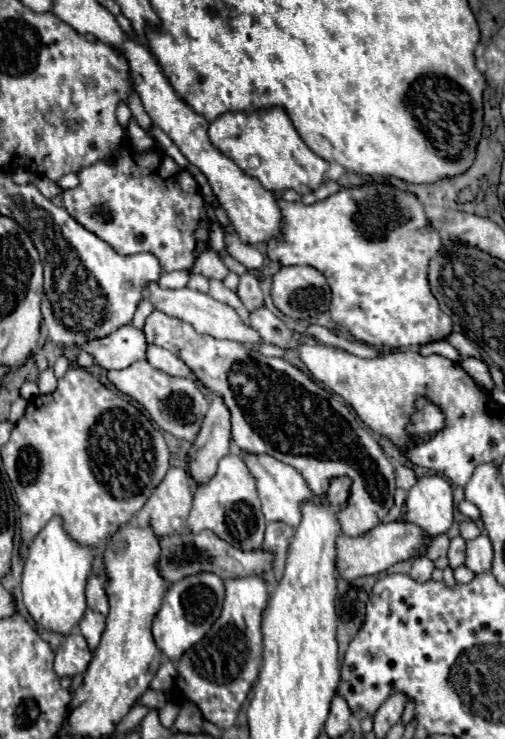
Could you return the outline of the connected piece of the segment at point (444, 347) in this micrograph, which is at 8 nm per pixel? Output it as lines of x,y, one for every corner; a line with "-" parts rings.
434,341
434,343
428,343
428,345
422,345
418,347
418,353
420,355
442,355
442,357
448,357
452,361
460,361
460,353
448,343
448,341

